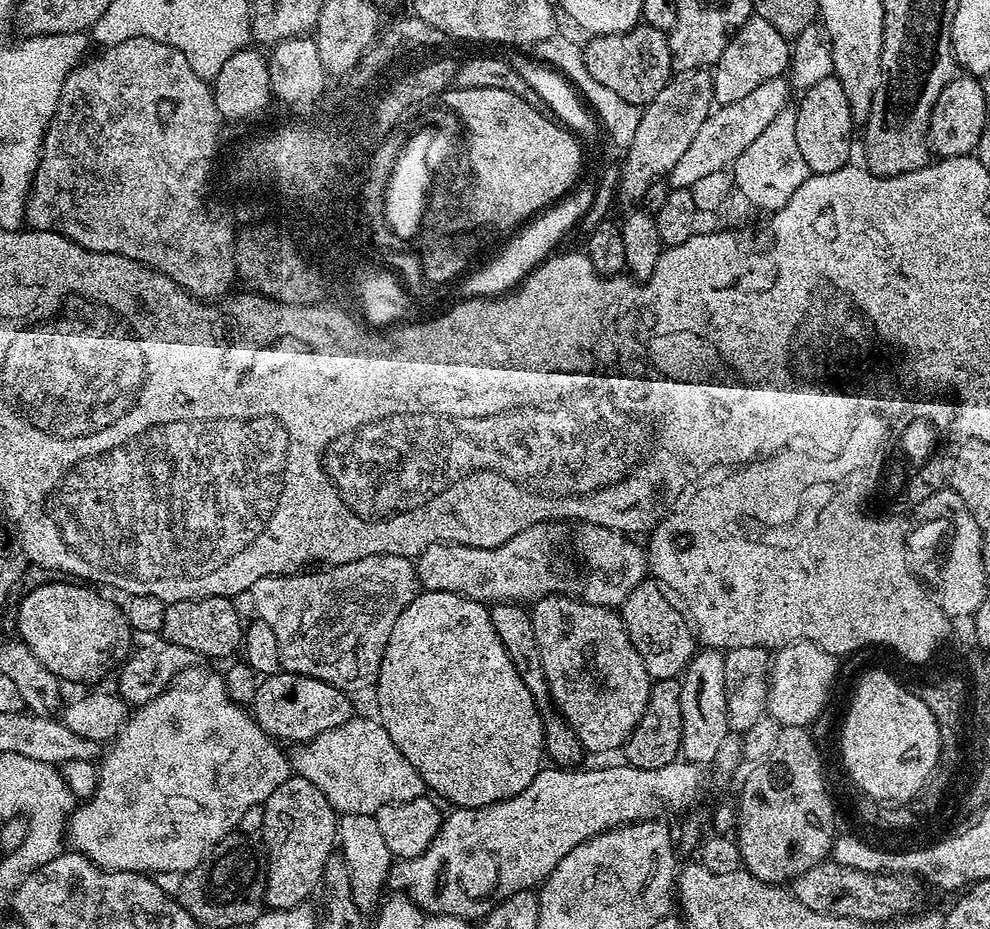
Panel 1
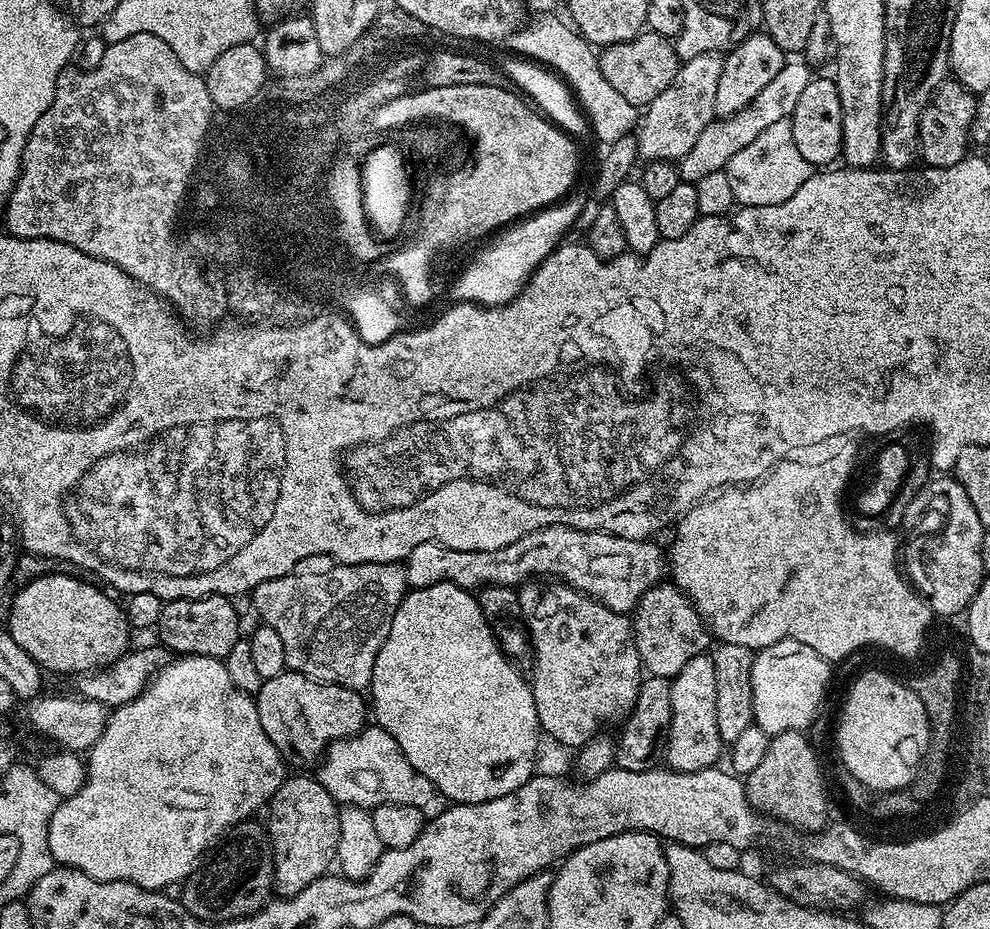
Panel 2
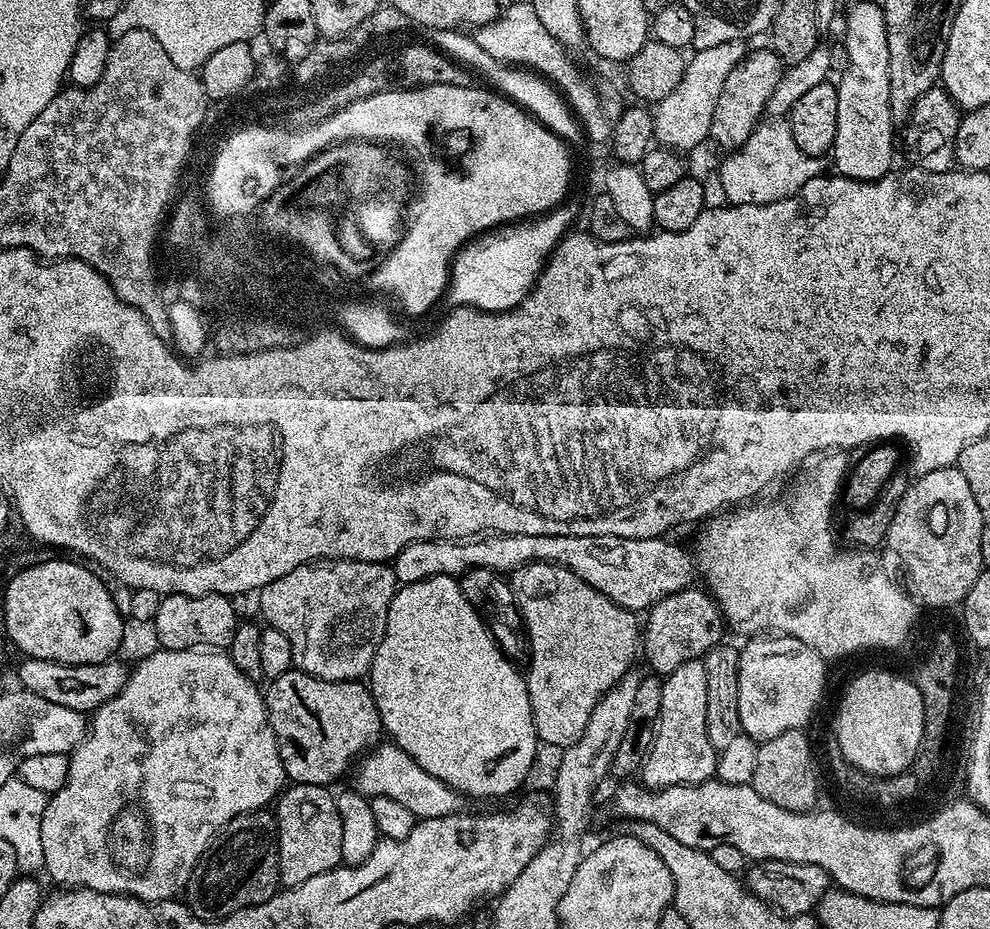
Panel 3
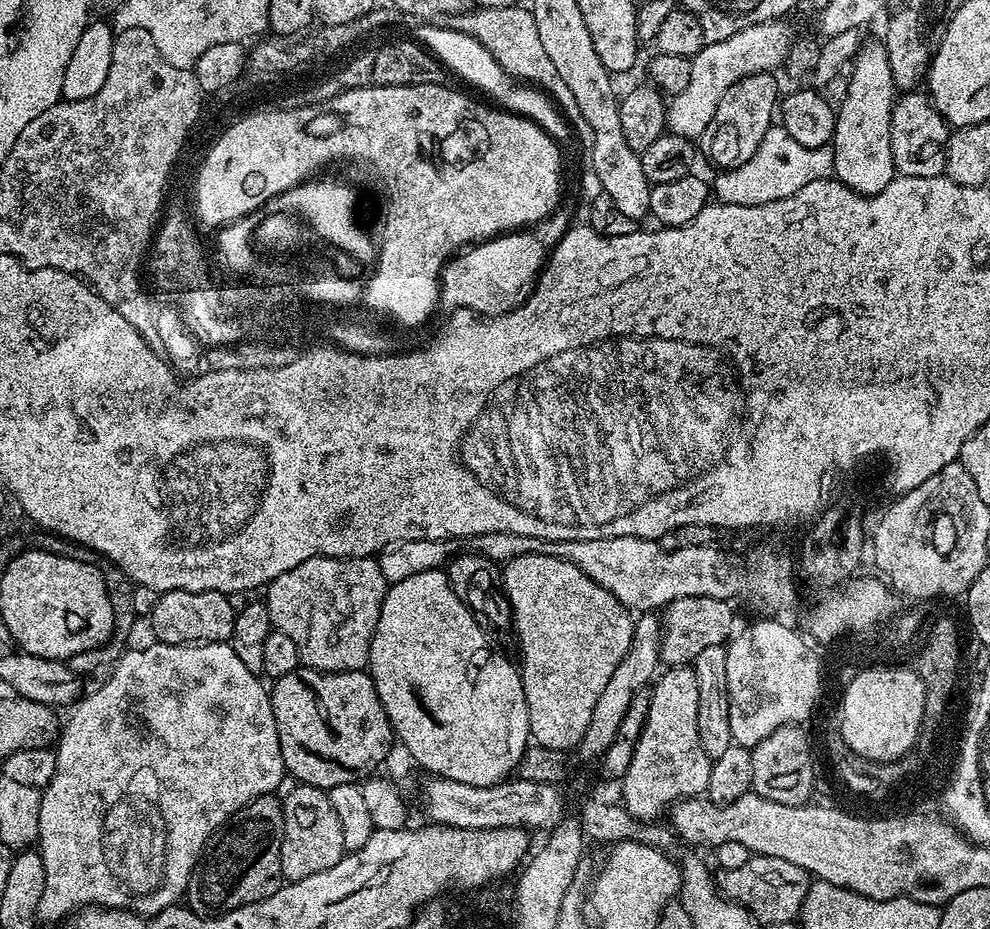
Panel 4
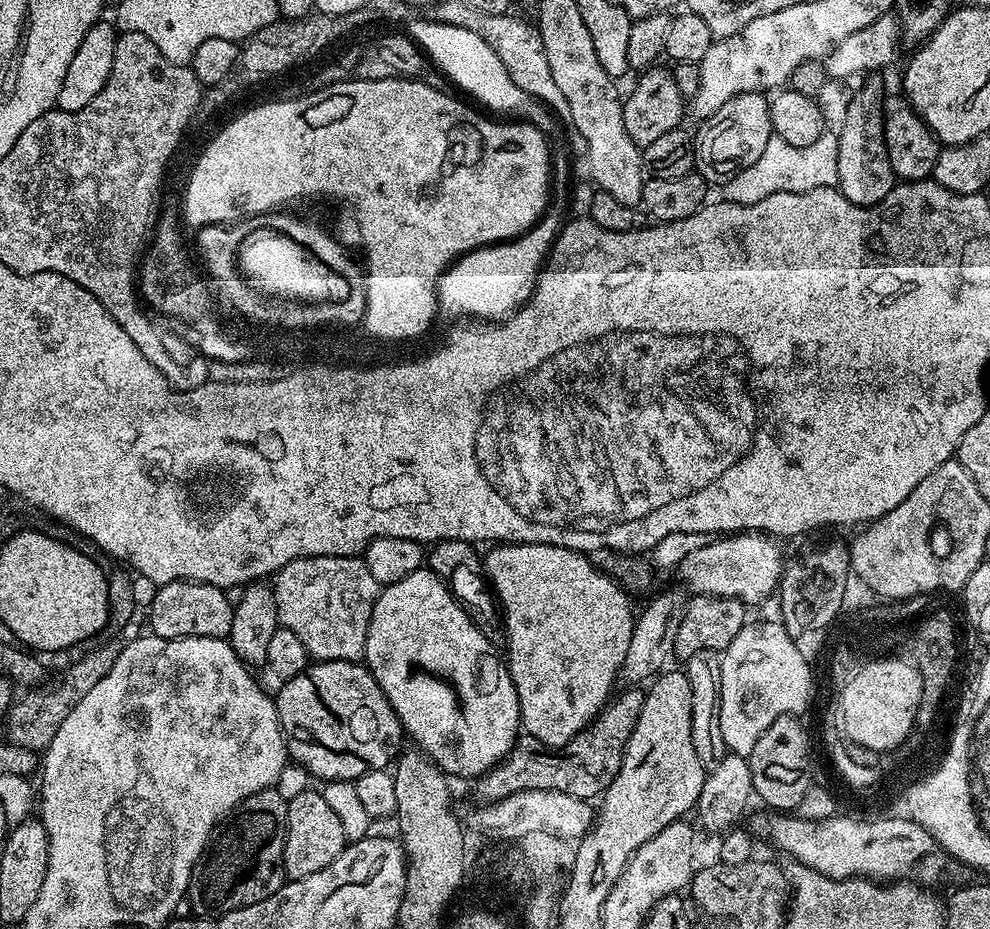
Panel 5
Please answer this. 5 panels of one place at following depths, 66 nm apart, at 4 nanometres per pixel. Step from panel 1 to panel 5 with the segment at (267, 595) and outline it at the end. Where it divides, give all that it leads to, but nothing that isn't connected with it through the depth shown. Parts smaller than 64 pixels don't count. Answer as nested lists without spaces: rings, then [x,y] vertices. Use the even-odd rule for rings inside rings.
[[[303,556],[276,573],[272,593],[278,606],[280,627],[292,631],[302,641],[313,661],[359,661],[364,655],[366,630],[381,587],[360,556]]]

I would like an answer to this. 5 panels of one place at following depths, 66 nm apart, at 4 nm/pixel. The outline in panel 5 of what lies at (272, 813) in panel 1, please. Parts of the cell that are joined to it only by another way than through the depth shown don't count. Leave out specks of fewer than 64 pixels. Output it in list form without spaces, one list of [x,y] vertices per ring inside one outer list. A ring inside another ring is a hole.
[[[323,791],[300,792],[288,800],[288,829],[284,839],[284,875],[288,880],[301,880],[306,874],[318,874],[346,846],[342,834],[342,822],[338,822],[338,814],[328,805]]]

